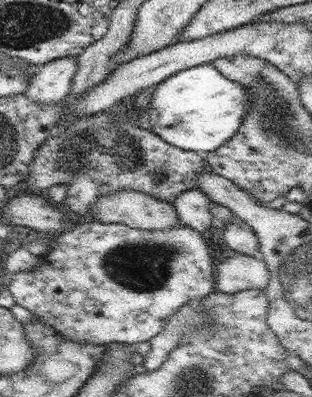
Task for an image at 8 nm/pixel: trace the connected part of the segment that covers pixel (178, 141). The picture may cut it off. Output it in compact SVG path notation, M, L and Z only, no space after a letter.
M206 63L177 72L155 86L148 113L156 136L177 148L203 155L217 150L238 132L247 109L246 89Z

